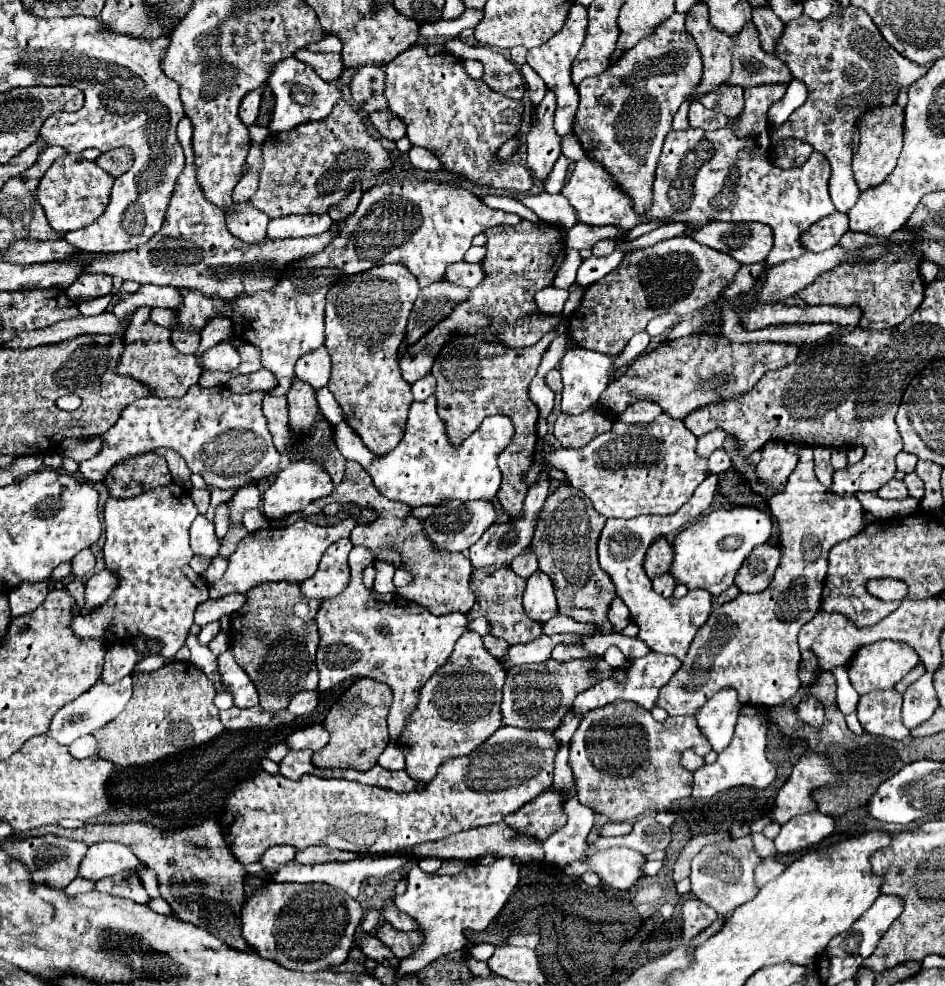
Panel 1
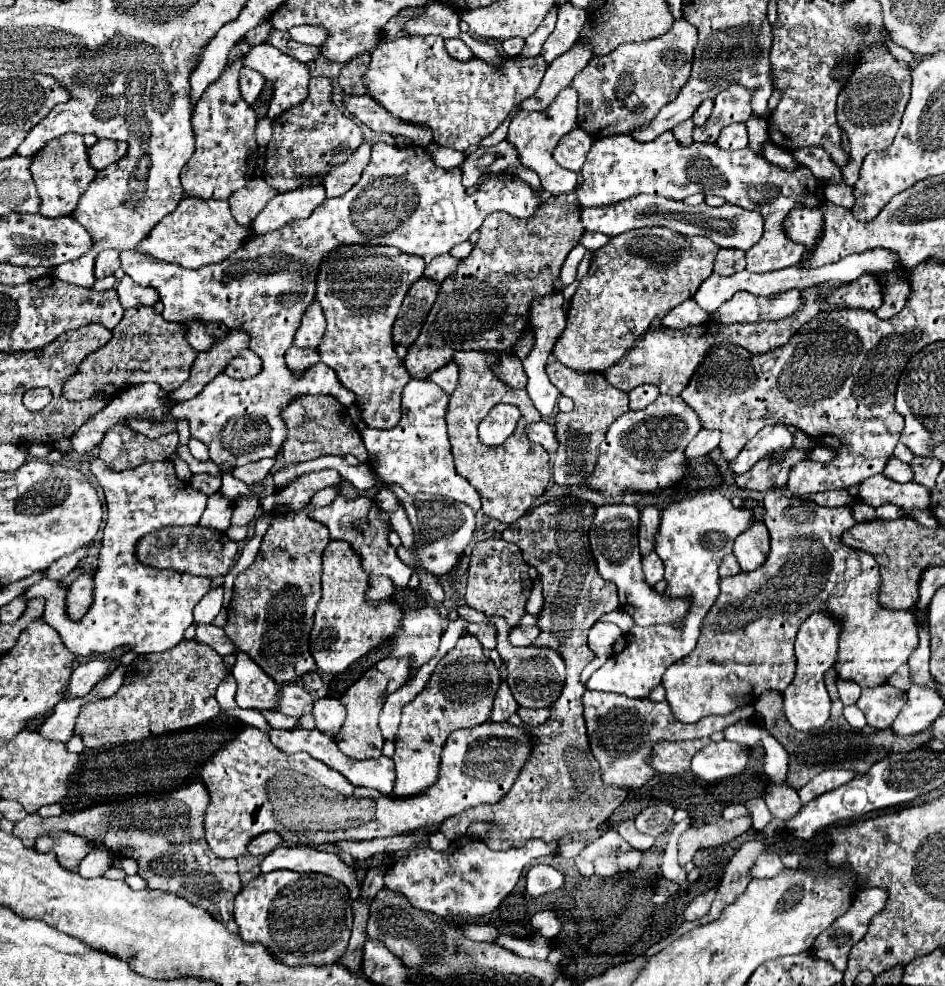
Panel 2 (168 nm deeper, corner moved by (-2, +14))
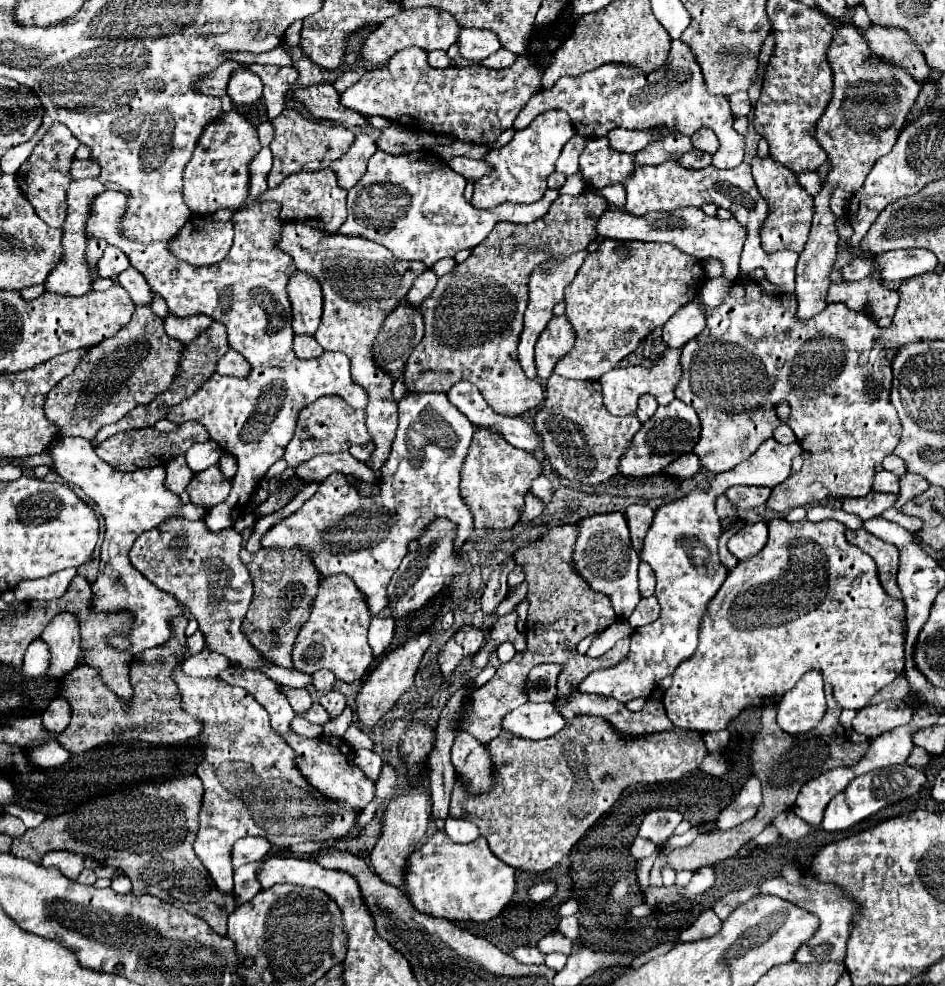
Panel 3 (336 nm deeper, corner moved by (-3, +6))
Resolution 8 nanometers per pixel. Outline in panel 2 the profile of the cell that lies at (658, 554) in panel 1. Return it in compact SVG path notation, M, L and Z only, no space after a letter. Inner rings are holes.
M654 505L642 507L642 517L640 517L640 529L638 529L638 539L640 539L640 551L648 553L654 549L654 535L658 533L660 525L660 509Z

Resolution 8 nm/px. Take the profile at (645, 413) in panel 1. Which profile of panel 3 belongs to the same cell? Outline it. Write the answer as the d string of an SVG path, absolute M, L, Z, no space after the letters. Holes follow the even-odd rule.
M641 395L641 397L639 397L639 407L637 407L635 415L639 417L641 423L645 423L645 421L655 413L655 409L657 409L655 397L651 397L651 395Z

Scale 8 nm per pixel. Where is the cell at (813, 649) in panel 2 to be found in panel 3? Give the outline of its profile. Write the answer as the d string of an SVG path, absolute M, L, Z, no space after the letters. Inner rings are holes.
M811 669L777 703L777 723L783 731L799 735L817 727L825 709L823 675L819 669Z

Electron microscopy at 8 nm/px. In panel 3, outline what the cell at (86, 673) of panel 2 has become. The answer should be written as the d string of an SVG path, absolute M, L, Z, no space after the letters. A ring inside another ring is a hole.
M55 697L49 707L45 709L45 729L51 729L55 733L61 733L71 721L71 705L65 697Z

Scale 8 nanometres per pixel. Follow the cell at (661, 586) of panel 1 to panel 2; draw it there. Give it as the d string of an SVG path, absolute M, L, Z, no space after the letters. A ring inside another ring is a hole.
M654 551L642 557L642 569L644 569L644 579L648 585L656 585L664 577L664 565Z

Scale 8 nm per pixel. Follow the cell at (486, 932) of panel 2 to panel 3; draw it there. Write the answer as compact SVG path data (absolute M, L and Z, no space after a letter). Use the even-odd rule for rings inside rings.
M511 947L509 949L509 955L515 957L517 961L523 961L523 963L529 963L529 965L537 965L537 963L543 963L543 953L537 949L537 947Z

